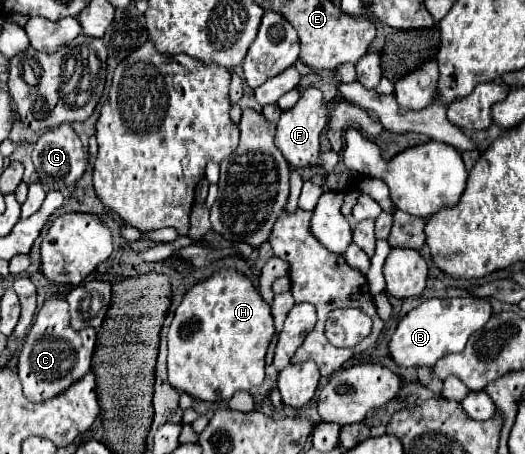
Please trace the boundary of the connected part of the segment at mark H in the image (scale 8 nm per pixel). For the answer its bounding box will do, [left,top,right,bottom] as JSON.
[168,269,274,401]

